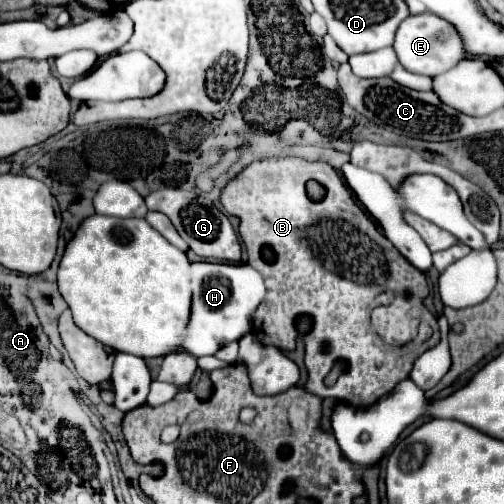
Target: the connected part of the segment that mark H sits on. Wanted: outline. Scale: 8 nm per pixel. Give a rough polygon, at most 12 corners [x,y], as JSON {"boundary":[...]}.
{"boundary":[[193,263],[183,347],[215,355],[251,331],[265,281],[251,265]]}

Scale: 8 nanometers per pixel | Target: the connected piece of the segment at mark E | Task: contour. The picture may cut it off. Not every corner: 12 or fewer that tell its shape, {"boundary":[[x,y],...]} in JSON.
{"boundary":[[433,13],[409,15],[393,49],[407,71],[437,77],[469,57]]}

